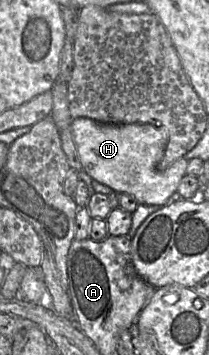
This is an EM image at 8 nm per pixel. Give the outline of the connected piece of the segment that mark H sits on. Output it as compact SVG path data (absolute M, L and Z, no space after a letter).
M78 117L72 119L71 130L83 170L112 190L134 196L138 204L166 205L186 174L188 161L184 156L166 168L159 166L169 138L164 126L100 123L87 117Z

